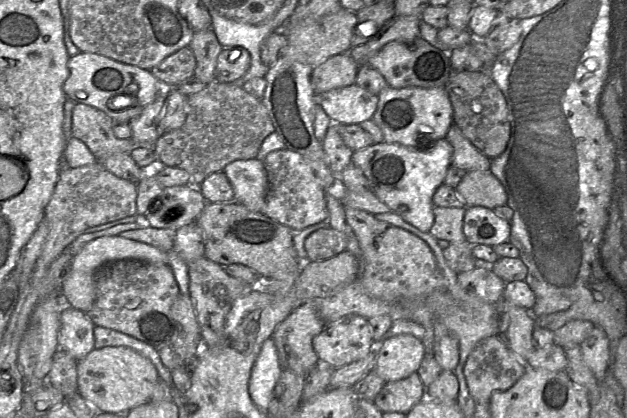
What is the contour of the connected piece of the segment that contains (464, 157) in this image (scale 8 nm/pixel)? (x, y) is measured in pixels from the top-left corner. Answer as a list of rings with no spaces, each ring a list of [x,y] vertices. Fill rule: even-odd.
[[[454,123],[450,126],[447,140],[453,147],[451,167],[469,171],[489,171],[491,159],[480,152]]]

